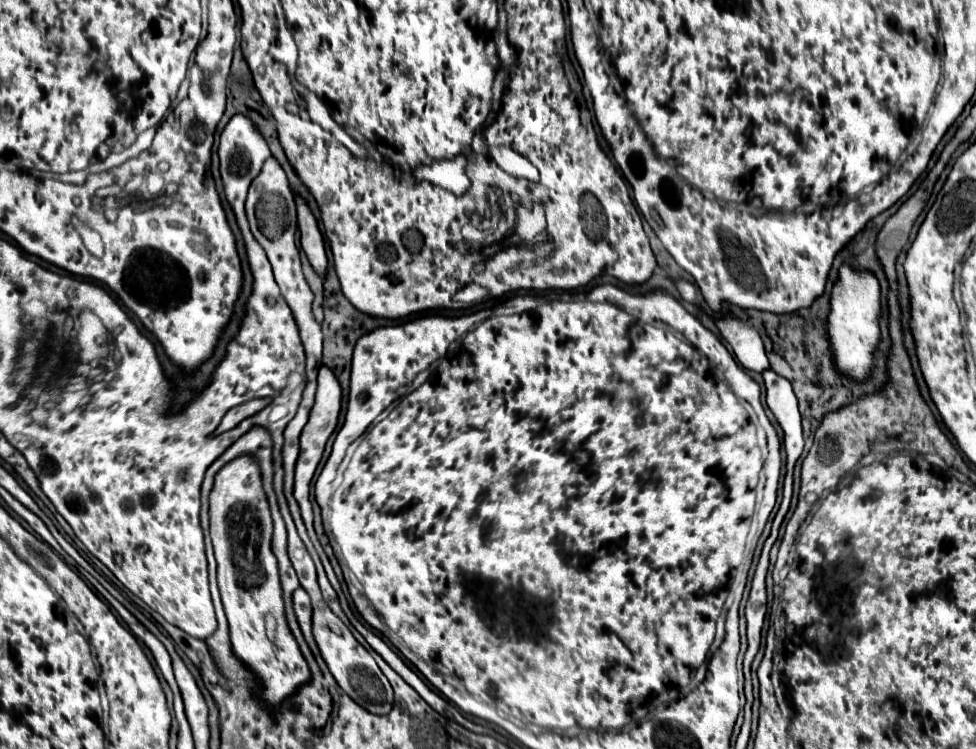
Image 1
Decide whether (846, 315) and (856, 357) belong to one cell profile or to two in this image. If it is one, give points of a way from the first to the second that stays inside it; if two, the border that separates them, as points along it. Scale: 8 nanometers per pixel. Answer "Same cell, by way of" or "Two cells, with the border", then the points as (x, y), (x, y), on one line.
Same cell, by way of (854, 336)

